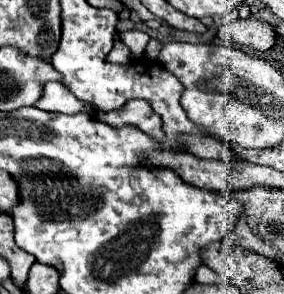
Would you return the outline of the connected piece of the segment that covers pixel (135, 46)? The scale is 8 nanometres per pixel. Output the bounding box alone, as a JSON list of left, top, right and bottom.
[120,31,150,57]

